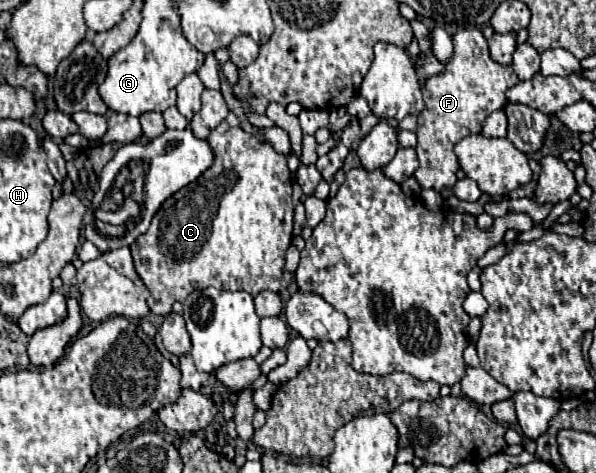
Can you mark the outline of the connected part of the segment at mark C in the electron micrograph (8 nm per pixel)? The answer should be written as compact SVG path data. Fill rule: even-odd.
M225 120L211 130L207 140L211 148L217 150L213 166L209 166L195 182L169 196L155 212L149 230L139 236L131 248L137 274L151 292L147 304L155 314L171 314L173 302L183 302L191 292L209 286L231 292L245 290L255 298L261 290L281 292L293 280L291 272L285 270L285 252L291 246L295 214L291 170L287 168L285 156L275 152L269 142L247 134L241 128L231 128Z

